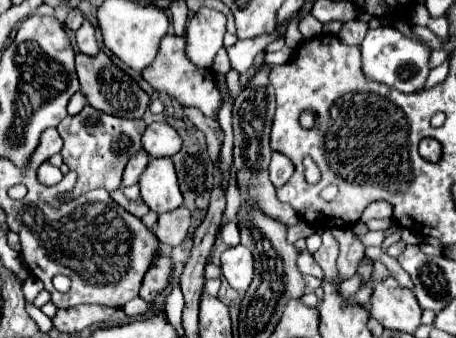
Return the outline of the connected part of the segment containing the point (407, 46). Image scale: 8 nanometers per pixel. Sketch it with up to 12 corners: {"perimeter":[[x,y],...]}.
{"perimeter":[[394,27],[362,41],[366,79],[402,93],[428,77],[430,51]]}

